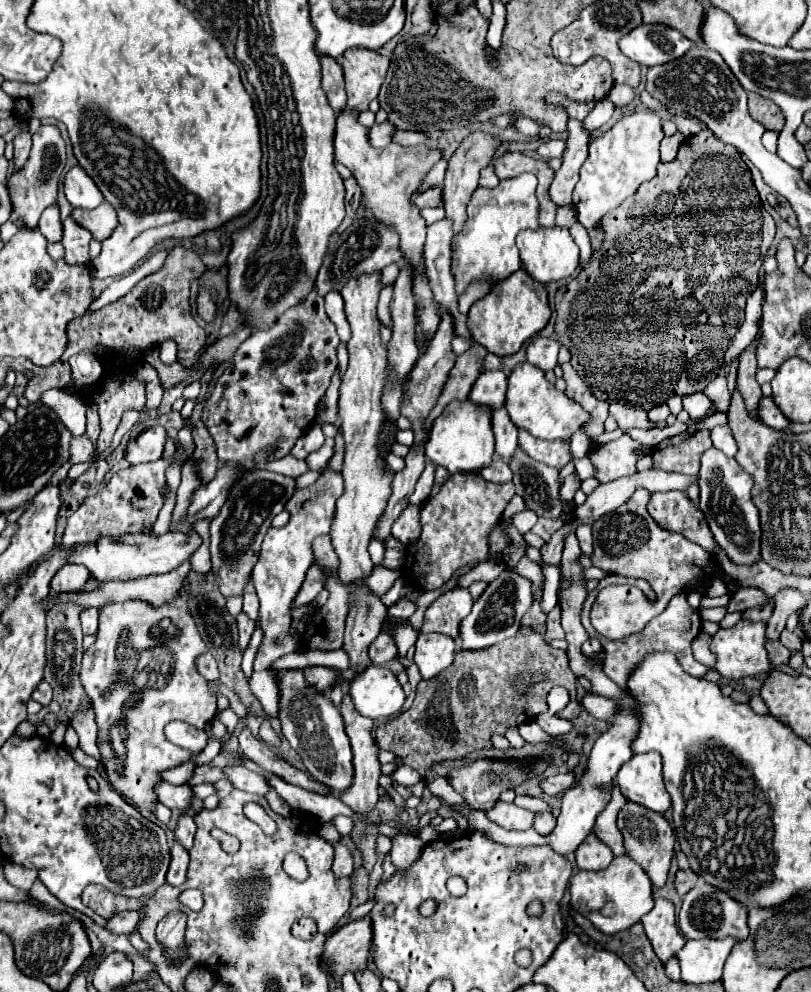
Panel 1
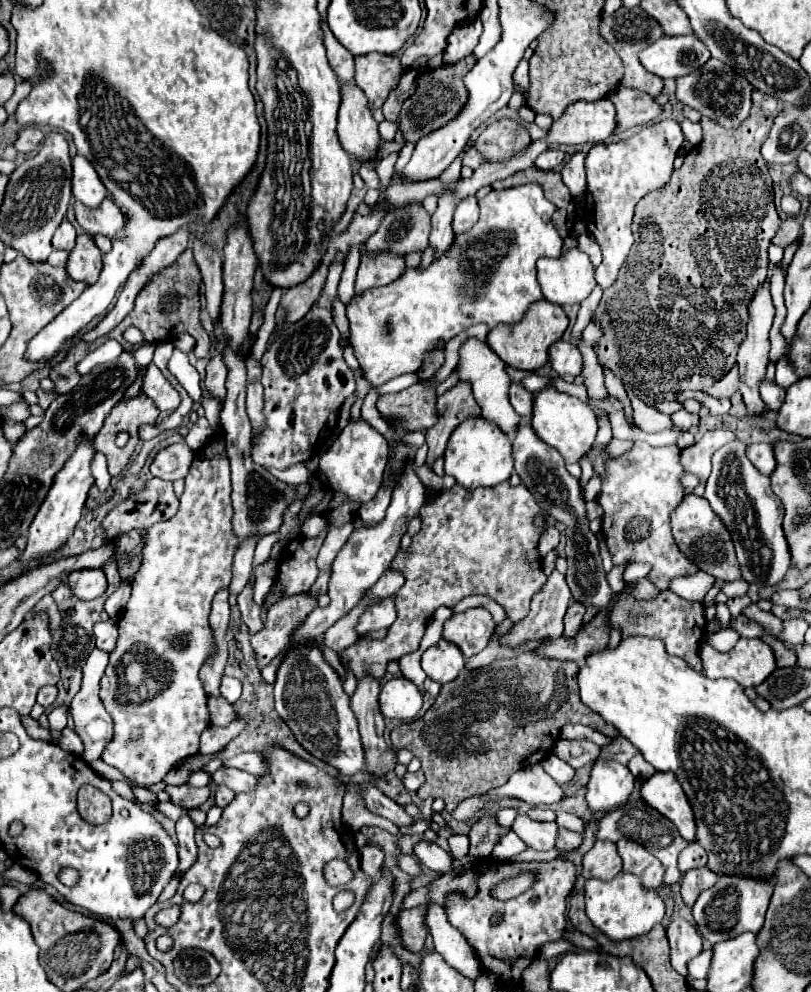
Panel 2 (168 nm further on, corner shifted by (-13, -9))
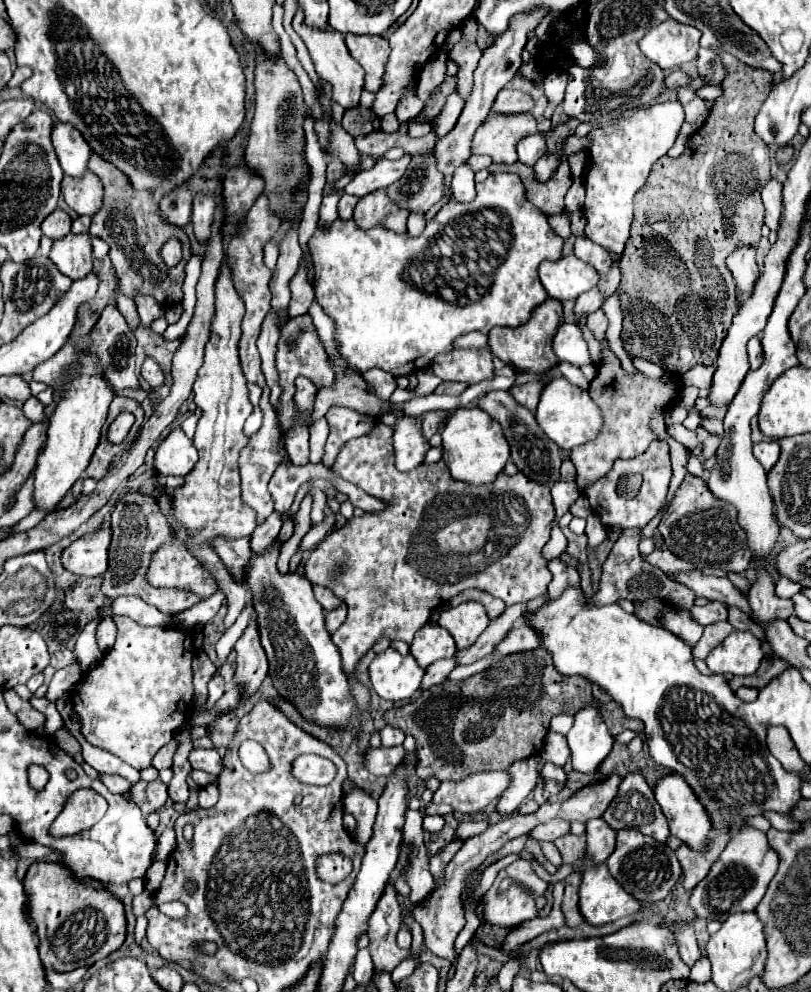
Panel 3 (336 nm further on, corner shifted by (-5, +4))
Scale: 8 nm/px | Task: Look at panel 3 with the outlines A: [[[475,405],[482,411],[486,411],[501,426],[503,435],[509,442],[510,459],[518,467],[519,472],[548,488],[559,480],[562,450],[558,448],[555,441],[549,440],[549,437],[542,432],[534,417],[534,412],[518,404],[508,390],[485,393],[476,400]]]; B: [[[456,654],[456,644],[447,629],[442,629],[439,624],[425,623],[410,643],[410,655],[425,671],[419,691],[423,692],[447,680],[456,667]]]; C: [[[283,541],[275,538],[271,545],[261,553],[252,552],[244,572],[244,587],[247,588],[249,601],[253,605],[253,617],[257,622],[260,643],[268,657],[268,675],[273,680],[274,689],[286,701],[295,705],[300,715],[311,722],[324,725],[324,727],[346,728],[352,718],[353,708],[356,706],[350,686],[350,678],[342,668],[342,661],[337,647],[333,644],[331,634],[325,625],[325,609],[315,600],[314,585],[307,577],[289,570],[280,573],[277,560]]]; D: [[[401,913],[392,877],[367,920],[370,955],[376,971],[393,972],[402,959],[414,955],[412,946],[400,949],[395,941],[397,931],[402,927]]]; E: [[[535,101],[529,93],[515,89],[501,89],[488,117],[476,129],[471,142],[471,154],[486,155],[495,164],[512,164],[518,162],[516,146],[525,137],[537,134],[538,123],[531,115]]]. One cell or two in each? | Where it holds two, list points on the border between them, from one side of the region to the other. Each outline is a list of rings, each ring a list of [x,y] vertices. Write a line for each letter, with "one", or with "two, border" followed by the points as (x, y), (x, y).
A: one
B: two, border (453, 657), (435, 660), (424, 670)
C: one
D: one
E: two, border (491, 112), (504, 113), (506, 115), (530, 112)

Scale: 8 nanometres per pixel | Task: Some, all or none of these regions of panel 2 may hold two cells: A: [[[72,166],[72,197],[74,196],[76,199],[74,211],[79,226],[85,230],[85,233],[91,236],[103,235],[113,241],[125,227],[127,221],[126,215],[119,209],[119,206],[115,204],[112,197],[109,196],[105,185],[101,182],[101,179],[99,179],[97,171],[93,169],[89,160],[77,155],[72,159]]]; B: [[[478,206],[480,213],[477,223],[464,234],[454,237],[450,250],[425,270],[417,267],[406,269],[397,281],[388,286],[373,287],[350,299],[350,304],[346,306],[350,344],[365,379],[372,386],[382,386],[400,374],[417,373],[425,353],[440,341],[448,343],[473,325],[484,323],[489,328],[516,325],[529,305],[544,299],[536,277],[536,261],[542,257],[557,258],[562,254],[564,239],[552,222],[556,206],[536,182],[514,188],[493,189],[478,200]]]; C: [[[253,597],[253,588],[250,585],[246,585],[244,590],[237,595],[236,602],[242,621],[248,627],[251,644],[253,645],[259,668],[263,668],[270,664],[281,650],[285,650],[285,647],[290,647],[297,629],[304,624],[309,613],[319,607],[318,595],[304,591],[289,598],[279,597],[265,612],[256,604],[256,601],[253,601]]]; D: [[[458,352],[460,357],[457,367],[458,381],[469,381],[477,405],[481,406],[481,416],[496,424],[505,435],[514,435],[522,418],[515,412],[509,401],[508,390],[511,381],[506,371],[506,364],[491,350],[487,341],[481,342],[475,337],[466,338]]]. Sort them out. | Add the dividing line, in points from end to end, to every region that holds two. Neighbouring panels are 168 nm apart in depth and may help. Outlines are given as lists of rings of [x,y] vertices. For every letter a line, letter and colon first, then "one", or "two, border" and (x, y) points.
A: two, border (108, 196), (94, 208), (88, 207), (78, 200), (76, 201)
B: one
C: two, border (263, 612), (261, 628), (250, 636)
D: one

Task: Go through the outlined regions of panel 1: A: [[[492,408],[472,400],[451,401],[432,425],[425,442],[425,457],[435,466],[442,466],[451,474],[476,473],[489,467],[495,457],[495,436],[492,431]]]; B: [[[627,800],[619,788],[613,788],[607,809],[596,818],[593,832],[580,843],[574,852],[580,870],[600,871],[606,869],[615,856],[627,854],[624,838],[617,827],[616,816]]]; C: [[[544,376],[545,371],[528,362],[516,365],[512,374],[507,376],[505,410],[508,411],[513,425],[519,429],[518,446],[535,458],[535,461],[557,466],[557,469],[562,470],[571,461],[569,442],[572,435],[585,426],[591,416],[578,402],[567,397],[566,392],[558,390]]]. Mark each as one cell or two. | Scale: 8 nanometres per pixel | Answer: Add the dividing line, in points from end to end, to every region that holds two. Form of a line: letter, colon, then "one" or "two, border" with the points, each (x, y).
A: one
B: two, border (592, 832), (607, 846), (614, 856)
C: two, border (519, 430), (523, 429), (540, 439), (557, 439), (568, 444)

